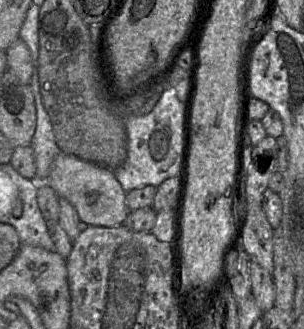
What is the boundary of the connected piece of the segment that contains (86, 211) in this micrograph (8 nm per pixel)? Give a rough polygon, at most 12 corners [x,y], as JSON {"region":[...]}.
{"region":[[60,152],[45,182],[89,226],[130,213],[113,171]]}

